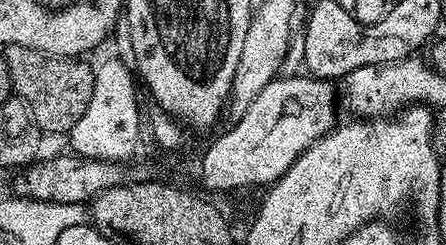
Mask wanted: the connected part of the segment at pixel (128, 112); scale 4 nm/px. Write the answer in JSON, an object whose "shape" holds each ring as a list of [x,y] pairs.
{"shape":[[[116,57],[105,59],[95,67],[95,93],[91,93],[91,105],[87,105],[87,113],[75,121],[73,130],[68,132],[67,139],[73,142],[72,150],[87,159],[105,159],[108,161],[126,161],[137,151],[137,142],[143,135],[143,115],[137,112],[137,87],[134,72],[130,65],[123,64]]]}

